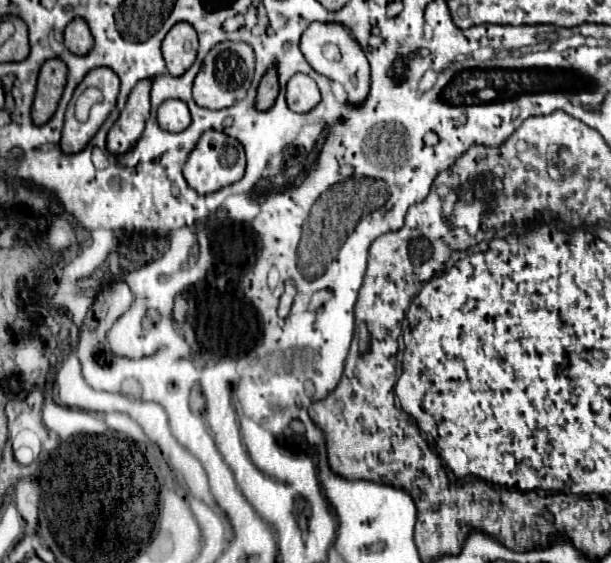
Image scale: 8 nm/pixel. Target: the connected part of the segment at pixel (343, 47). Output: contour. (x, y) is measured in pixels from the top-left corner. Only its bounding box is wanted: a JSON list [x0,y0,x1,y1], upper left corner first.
[301,22,369,104]

